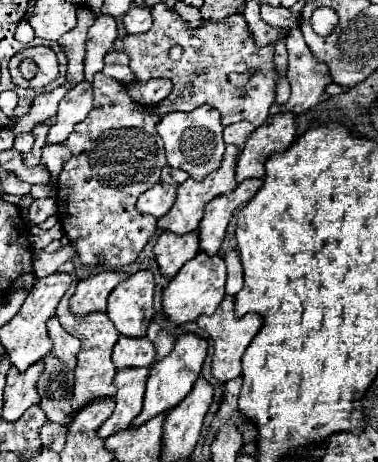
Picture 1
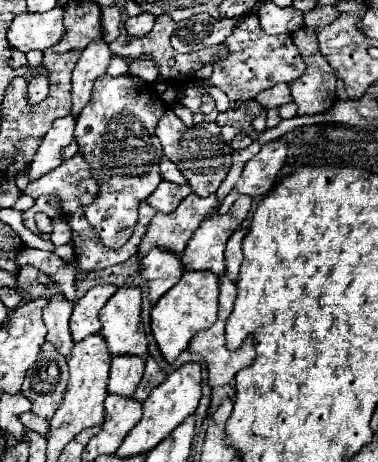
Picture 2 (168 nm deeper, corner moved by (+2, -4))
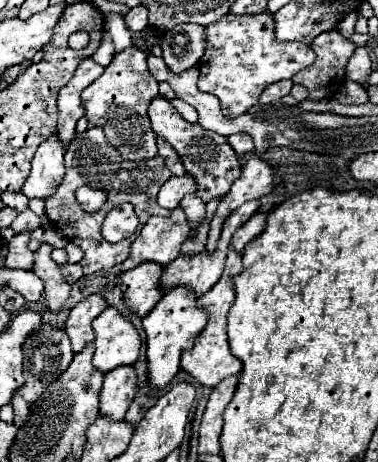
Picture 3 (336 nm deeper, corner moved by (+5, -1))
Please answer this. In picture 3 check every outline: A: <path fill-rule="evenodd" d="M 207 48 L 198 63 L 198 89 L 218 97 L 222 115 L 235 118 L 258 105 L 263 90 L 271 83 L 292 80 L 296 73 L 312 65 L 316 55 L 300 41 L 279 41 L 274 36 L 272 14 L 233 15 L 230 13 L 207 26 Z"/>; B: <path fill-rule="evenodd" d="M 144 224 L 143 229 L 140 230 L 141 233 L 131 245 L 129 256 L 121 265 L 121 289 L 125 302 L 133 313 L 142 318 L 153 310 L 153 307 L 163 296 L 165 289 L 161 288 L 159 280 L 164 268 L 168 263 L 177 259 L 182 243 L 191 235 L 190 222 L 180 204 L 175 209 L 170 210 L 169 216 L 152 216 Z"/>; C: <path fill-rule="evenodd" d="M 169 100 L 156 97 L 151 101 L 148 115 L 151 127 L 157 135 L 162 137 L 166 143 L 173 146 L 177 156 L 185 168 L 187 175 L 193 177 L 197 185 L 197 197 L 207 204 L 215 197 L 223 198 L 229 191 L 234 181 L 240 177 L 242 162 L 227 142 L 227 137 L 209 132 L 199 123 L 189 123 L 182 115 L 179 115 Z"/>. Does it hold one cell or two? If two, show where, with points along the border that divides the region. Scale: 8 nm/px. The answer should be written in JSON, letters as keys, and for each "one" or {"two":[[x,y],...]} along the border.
{"A":"one","B":{"two":[[163,268],[157,262],[147,260],[122,271]]},"C":"one"}

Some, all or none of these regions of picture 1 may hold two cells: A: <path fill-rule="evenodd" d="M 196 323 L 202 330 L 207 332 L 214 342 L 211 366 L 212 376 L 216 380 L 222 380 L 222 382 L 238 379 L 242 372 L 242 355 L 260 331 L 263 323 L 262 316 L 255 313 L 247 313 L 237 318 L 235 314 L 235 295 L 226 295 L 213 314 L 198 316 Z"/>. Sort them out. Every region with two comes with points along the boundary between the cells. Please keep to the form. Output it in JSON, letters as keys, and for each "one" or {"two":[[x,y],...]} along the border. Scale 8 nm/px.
{"A":"one"}

